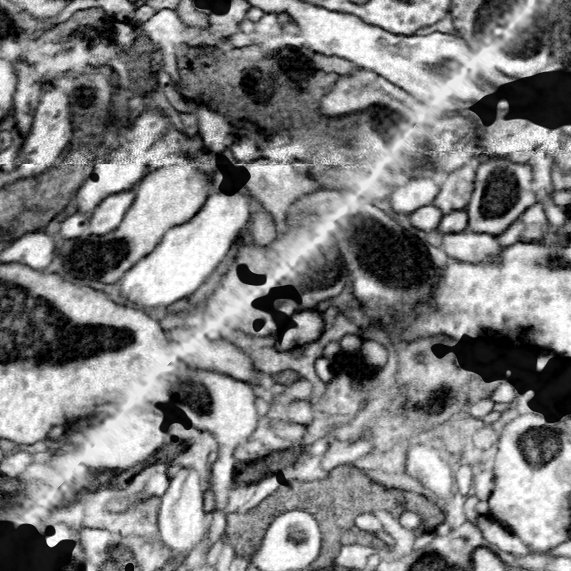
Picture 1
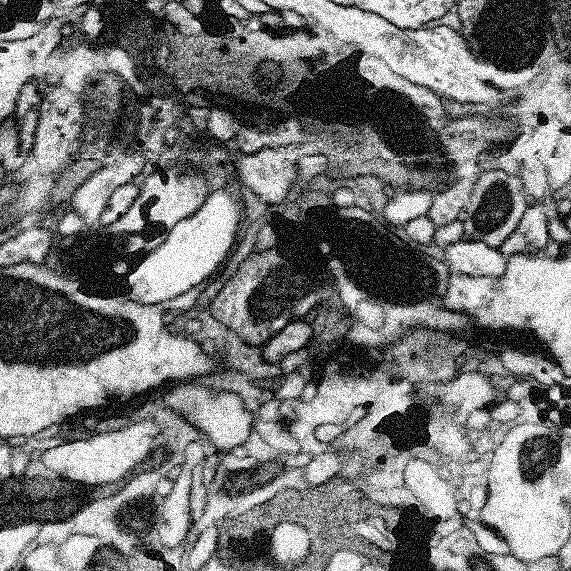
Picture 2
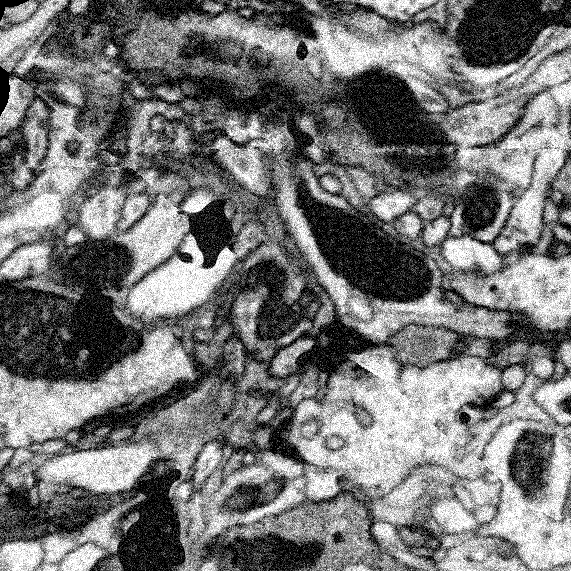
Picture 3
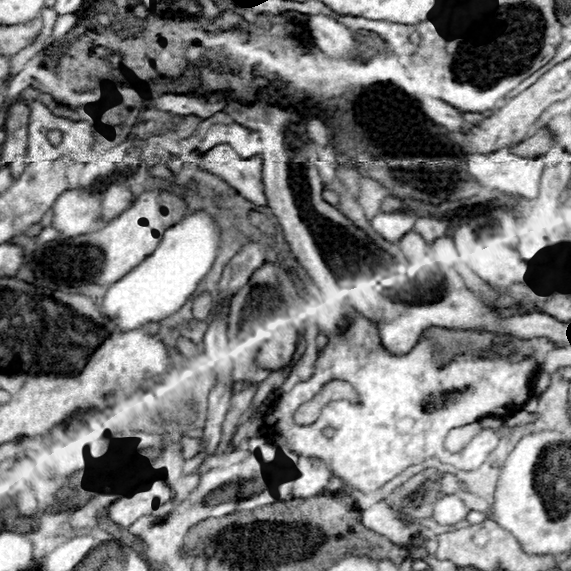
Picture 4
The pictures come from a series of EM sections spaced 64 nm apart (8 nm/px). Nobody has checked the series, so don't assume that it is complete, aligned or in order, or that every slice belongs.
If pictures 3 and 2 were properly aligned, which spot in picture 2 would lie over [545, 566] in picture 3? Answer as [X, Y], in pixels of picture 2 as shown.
[533, 557]

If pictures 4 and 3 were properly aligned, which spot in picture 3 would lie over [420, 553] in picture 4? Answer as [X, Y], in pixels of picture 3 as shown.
[425, 566]

